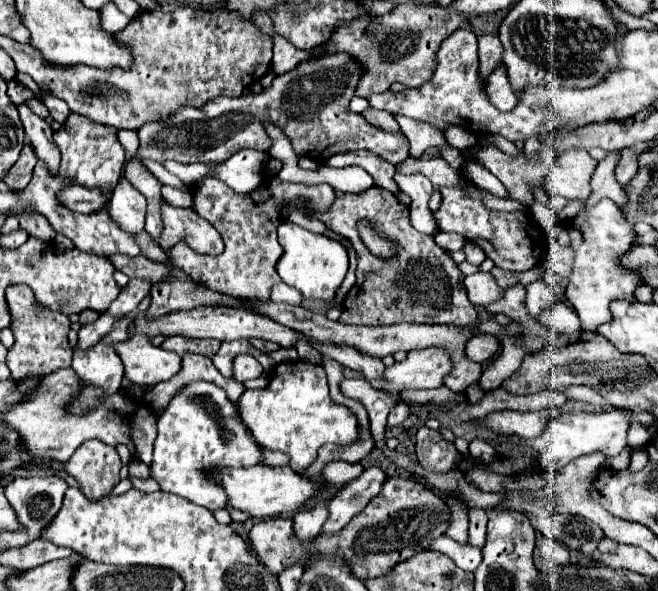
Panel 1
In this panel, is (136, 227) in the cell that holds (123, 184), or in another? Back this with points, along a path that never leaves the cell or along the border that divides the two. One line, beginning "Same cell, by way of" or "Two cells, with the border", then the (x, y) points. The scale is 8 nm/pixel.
Same cell, by way of (128, 211)

